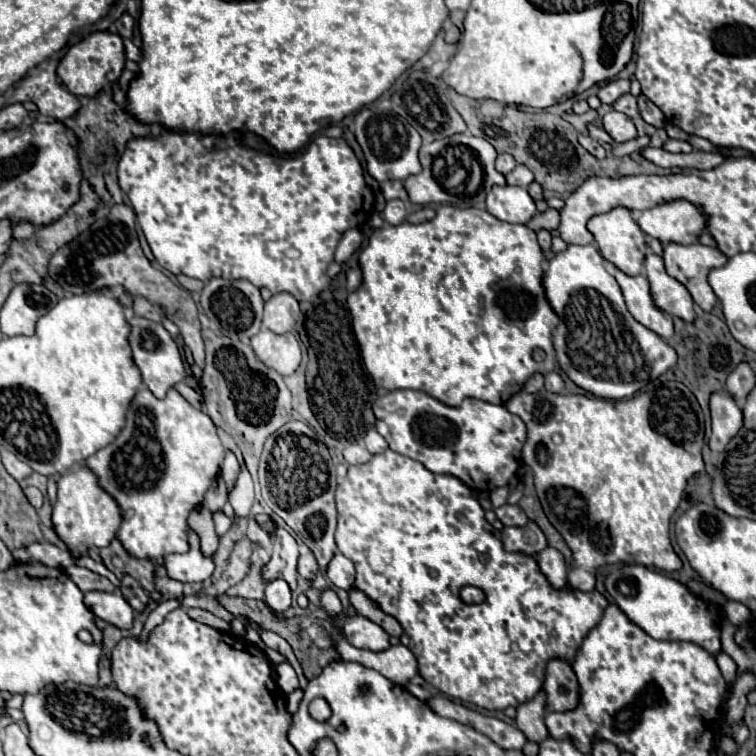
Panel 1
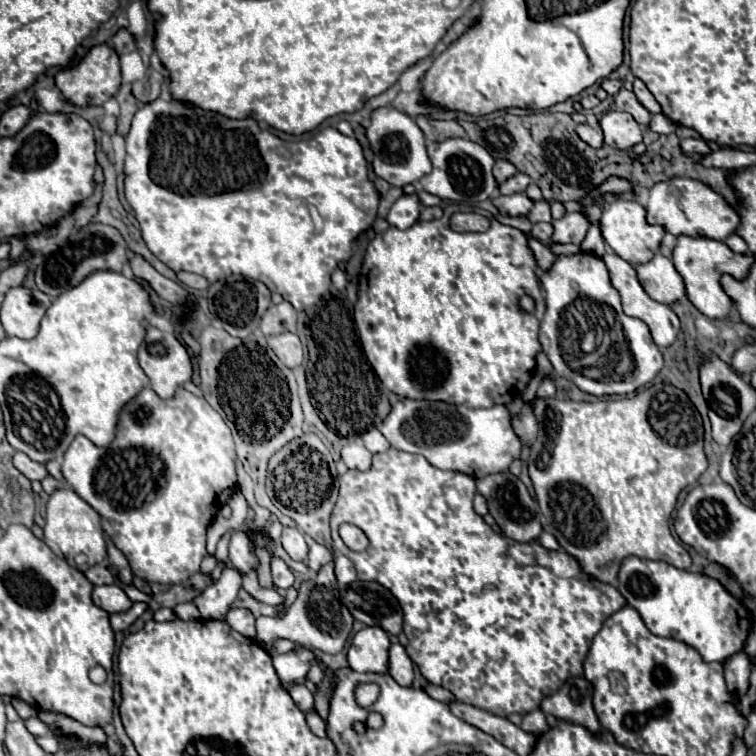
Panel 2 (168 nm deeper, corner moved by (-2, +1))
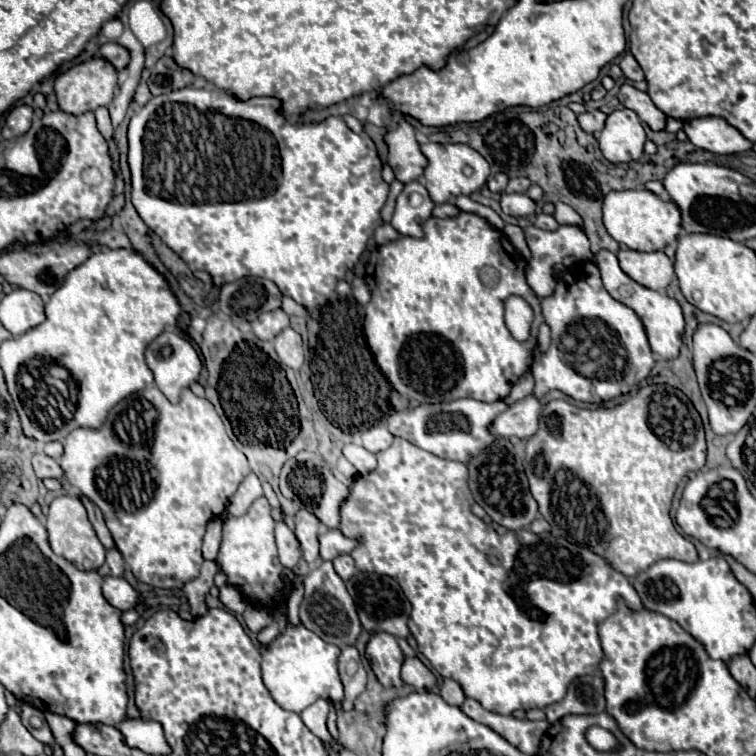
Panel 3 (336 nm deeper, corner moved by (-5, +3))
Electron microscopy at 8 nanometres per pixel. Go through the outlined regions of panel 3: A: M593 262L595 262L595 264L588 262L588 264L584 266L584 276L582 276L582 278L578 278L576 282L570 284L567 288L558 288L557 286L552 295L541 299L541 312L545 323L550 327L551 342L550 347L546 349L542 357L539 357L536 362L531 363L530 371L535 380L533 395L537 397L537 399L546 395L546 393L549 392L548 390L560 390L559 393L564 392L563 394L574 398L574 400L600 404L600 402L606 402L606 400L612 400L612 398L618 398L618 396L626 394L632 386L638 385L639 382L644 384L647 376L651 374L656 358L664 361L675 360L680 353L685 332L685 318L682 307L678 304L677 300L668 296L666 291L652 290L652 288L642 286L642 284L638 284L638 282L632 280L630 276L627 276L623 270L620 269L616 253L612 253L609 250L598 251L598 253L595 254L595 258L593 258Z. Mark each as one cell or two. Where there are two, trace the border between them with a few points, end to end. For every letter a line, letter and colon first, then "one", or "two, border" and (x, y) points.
A: two, border (595, 263), (603, 287), (615, 299), (629, 307), (641, 322), (649, 349), (655, 358)

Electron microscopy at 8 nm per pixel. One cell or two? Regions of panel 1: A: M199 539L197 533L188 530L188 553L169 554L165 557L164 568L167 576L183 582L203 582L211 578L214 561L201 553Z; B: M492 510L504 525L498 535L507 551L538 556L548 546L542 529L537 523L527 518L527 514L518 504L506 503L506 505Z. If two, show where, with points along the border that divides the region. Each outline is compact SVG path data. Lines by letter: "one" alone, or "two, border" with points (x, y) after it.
A: one
B: two, border (530, 520), (522, 526), (504, 526)

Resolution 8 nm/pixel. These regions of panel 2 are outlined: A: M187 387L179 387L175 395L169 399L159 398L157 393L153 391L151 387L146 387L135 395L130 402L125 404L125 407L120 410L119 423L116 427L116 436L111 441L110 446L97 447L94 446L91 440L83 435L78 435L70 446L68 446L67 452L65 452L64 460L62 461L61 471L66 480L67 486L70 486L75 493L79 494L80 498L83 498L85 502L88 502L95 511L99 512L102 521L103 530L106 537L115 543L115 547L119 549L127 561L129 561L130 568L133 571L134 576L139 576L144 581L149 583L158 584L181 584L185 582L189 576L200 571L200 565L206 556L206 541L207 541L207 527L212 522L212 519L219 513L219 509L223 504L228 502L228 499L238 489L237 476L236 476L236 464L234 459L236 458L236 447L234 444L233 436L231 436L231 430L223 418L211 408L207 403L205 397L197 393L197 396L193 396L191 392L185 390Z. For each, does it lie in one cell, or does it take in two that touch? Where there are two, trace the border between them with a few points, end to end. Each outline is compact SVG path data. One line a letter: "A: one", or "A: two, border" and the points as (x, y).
A: one

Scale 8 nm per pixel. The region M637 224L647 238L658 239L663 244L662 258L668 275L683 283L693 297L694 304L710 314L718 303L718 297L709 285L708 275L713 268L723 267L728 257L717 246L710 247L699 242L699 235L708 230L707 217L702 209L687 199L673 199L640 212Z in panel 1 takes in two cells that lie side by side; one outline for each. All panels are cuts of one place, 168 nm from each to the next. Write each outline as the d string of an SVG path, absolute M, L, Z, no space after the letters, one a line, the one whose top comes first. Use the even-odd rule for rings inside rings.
M673 199L646 209L637 215L637 224L647 238L658 239L663 245L700 243L699 235L708 230L702 209L687 199Z
M679 243L664 244L664 252L662 255L664 267L671 277L683 283L687 287L691 297L693 297L694 304L704 313L711 313L715 305L718 303L718 297L713 292L713 288L709 285L708 275L713 268L723 267L728 261L728 257L717 248L717 246L707 246L701 243L694 243L690 245L680 245Z

